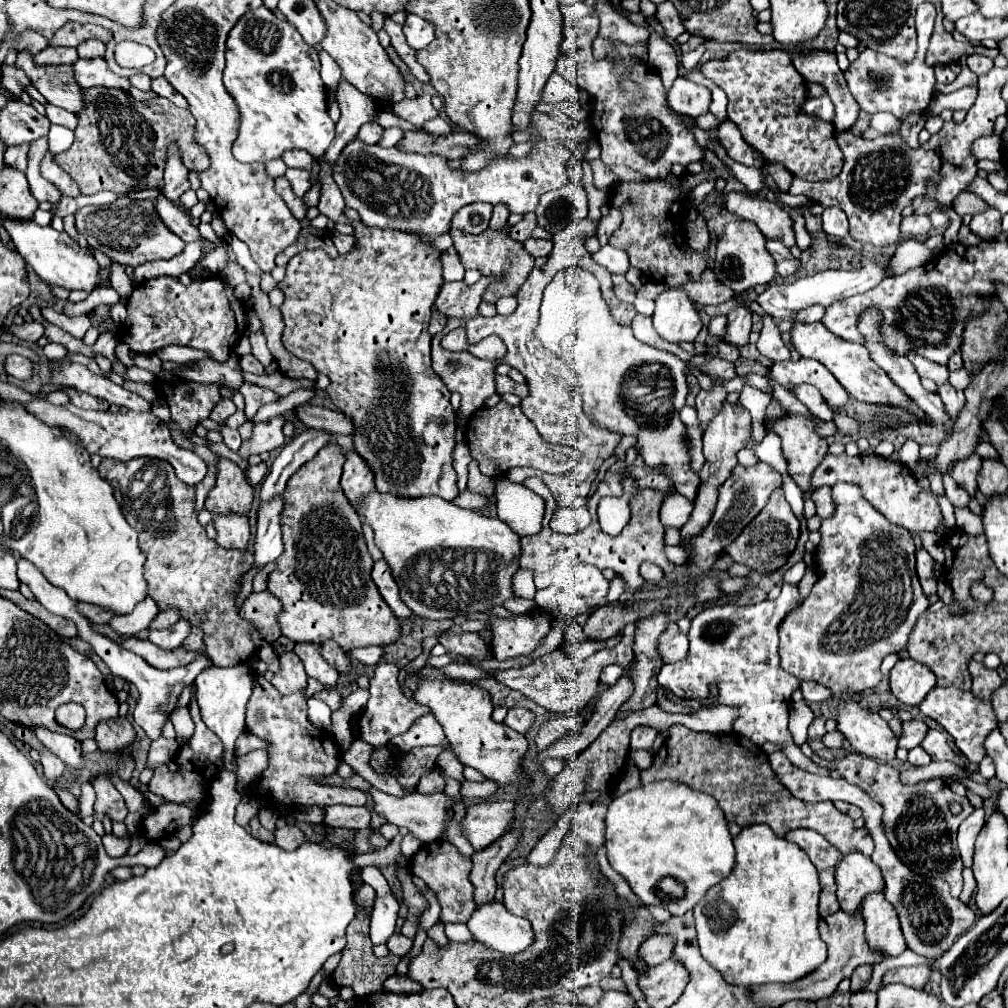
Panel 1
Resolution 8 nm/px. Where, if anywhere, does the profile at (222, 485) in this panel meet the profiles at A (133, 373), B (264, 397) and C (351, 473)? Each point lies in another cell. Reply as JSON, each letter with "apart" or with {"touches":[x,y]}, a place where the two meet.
{"A":"apart","B":"apart","C":"apart"}

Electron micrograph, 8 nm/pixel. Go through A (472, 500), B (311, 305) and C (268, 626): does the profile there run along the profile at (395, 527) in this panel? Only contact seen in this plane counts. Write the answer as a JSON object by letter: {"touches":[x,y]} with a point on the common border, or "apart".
{"A":{"touches":[463,507]},"B":{"touches":[413,497]},"C":"apart"}

